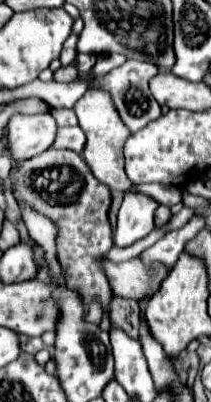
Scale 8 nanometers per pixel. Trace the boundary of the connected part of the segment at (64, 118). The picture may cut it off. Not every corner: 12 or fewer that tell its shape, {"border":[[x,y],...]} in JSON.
{"border":[[55,109],[61,127],[77,125],[73,109]]}

